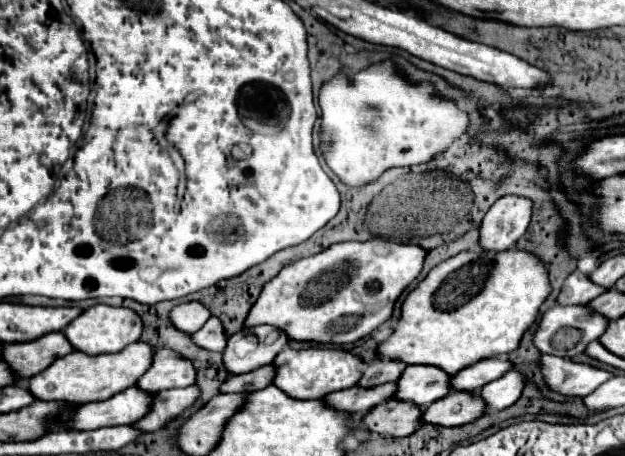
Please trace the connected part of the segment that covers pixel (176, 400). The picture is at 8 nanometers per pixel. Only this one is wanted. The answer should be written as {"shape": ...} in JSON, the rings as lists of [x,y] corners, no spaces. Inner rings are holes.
{"shape":[[[189,385],[183,389],[169,389],[155,393],[155,401],[151,411],[137,421],[137,429],[141,431],[157,431],[163,429],[167,423],[171,423],[177,415],[181,415],[185,409],[189,409],[197,399],[201,391],[197,385]]]}

